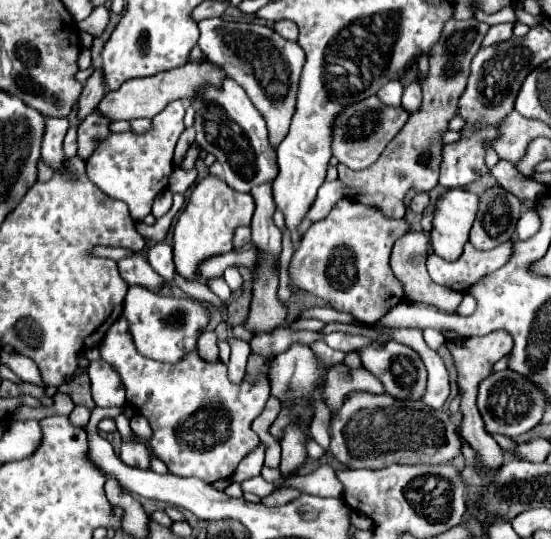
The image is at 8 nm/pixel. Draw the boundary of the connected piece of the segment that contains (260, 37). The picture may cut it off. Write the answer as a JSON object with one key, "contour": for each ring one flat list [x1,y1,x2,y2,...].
{"contour":[[206,18,198,26,198,46,204,52,204,56,214,64,224,66,228,76,246,90,252,104,266,118,272,146,278,146,288,134,288,126,296,110,296,90,304,64,304,50,298,46,298,42,288,42,272,28,260,24]]}

